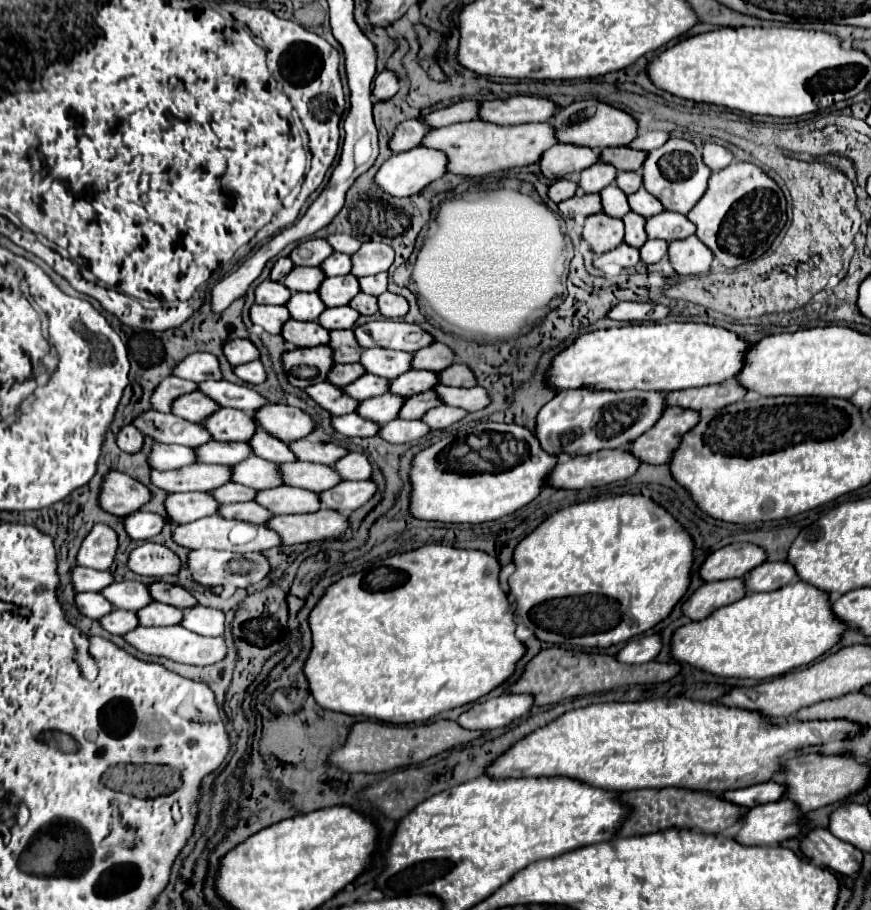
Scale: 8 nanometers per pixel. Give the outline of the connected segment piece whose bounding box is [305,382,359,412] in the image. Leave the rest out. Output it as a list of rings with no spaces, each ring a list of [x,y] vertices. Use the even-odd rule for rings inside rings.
[[[331,382],[313,384],[311,388],[305,388],[305,392],[325,410],[357,410],[359,402],[345,394],[339,386],[333,386]]]

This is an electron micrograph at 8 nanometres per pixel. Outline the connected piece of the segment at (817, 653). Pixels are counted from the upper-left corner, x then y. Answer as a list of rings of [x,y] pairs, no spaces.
[[[799,580],[773,592],[759,592],[759,594],[751,592],[743,600],[737,600],[735,604],[715,610],[711,616],[707,616],[707,620],[681,626],[671,642],[671,656],[675,658],[675,662],[691,664],[699,670],[707,670],[723,678],[763,680],[769,676],[781,676],[787,674],[789,670],[813,664],[843,638],[845,630],[847,624],[839,620],[831,608],[831,594]]]

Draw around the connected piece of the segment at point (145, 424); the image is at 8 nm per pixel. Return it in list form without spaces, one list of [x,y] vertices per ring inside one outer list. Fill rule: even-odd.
[[[149,410],[133,422],[143,434],[155,438],[161,444],[183,444],[199,448],[213,440],[213,436],[203,428],[203,424],[191,424],[175,414],[161,414]]]

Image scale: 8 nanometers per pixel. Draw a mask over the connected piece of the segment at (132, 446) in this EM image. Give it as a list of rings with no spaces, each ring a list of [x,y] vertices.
[[[123,426],[117,434],[117,446],[127,454],[137,454],[143,450],[143,434],[133,426]]]

